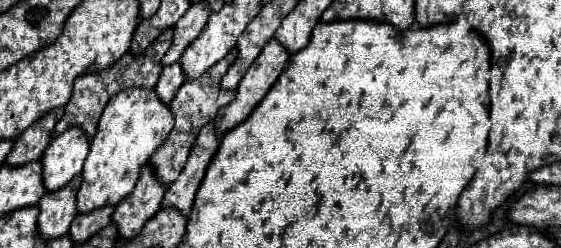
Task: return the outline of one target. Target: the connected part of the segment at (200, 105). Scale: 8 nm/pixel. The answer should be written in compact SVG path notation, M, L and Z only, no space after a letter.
M237 47L231 49L219 63L215 63L215 65L213 65L207 73L203 73L199 79L187 79L187 81L181 85L181 89L177 91L175 99L171 101L171 109L173 109L173 115L175 115L175 127L173 127L173 131L169 133L169 137L165 139L165 143L157 149L157 153L153 153L153 157L149 159L149 163L153 165L157 177L161 179L163 185L169 185L169 183L173 183L173 181L179 177L179 173L181 173L181 169L183 169L183 165L185 165L185 161L187 161L187 157L189 157L189 151L191 151L191 147L193 147L193 143L195 143L195 137L199 135L199 129L201 129L205 123L213 121L215 115L217 115L217 111L219 111L225 103L231 103L231 101L235 99L235 91L223 91L223 89L221 89L221 79L223 79L223 75L227 73L229 65L231 65L235 59L237 59Z

